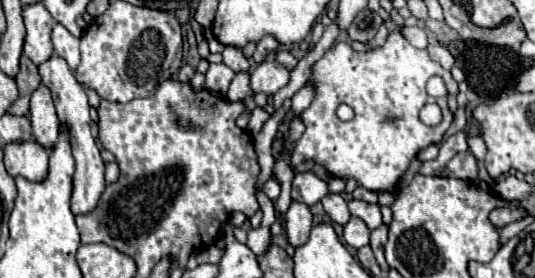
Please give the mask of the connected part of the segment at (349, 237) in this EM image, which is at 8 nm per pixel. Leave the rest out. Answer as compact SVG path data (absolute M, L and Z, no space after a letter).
M351 217L351 219L347 221L347 225L343 227L343 239L345 239L351 247L359 249L359 247L363 247L363 245L369 243L369 227L365 225L363 219Z

